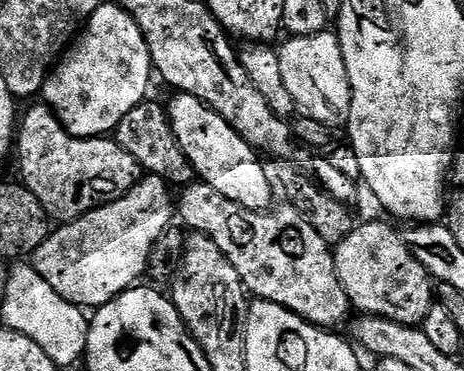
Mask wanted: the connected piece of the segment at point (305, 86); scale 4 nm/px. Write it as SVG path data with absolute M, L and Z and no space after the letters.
M332 30L320 31L318 35L295 35L286 38L286 43L279 47L277 56L283 69L283 81L287 84L287 93L295 97L295 105L304 114L310 115L315 121L323 121L327 125L341 129L348 124L351 113L351 81L347 77L347 65L343 61L343 49Z

